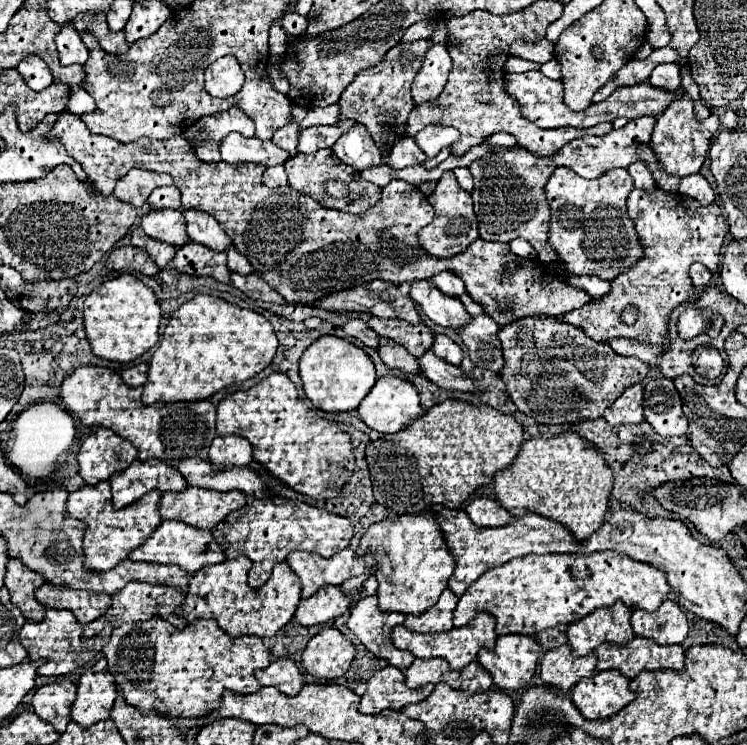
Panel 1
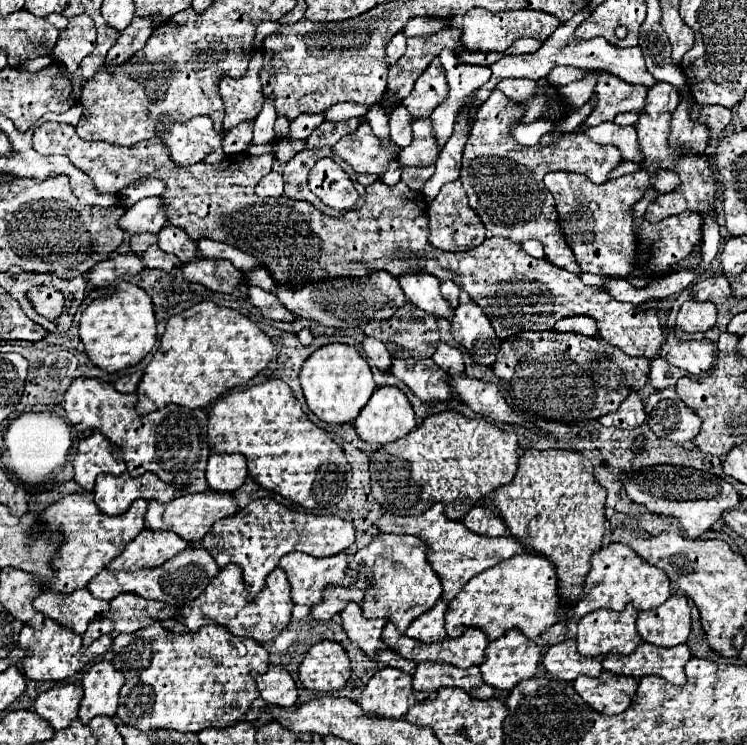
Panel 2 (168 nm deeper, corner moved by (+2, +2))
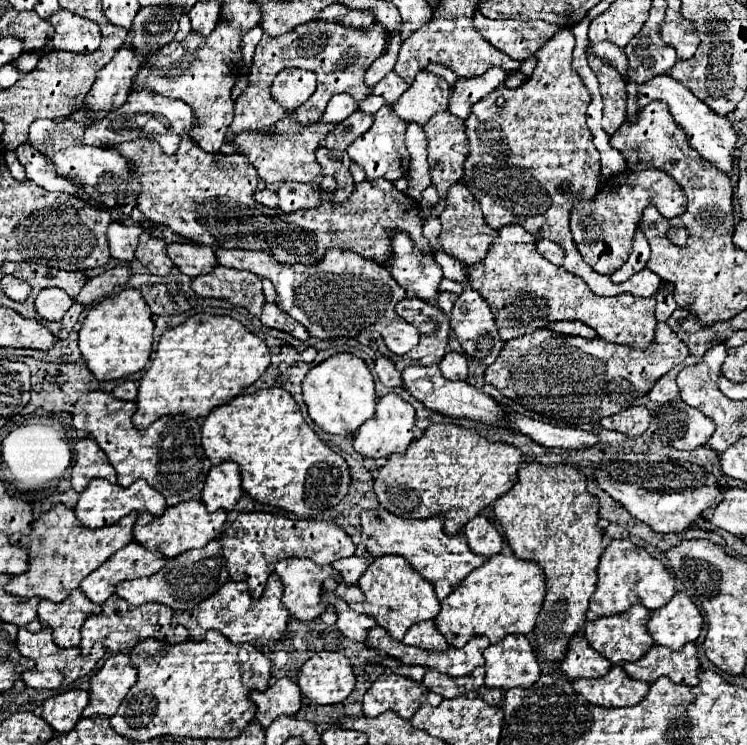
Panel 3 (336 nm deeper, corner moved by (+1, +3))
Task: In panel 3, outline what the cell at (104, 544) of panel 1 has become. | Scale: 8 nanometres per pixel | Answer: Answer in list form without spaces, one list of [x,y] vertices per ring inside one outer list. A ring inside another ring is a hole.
[[[63,504],[53,506],[49,512],[41,514],[39,520],[33,522],[33,532],[29,536],[23,534],[11,534],[9,542],[17,548],[25,548],[29,554],[29,568],[25,574],[13,576],[5,590],[11,596],[19,598],[45,598],[51,602],[63,602],[71,590],[79,588],[79,582],[89,576],[97,566],[101,566],[105,560],[109,560],[117,550],[133,542],[133,526],[135,526],[137,514],[129,514],[121,518],[117,524],[89,530],[77,524],[75,512],[69,510]]]

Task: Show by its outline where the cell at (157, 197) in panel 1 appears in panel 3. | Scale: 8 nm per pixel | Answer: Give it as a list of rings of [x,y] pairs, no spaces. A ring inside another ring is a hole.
[[[111,222],[107,230],[107,240],[109,240],[109,250],[111,256],[121,260],[121,262],[131,262],[135,258],[135,248],[137,248],[137,238],[145,230],[139,226],[123,226],[119,222]]]

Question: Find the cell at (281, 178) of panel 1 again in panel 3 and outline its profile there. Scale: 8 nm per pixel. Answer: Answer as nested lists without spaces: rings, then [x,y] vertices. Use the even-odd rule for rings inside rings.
[[[267,188],[265,190],[259,190],[259,192],[255,192],[255,200],[259,202],[259,204],[263,204],[263,206],[277,206],[277,194],[275,192],[269,192]]]

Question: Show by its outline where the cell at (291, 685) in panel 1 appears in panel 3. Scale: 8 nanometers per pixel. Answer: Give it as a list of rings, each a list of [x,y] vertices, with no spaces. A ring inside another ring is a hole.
[[[279,678],[265,692],[253,692],[251,700],[257,706],[255,720],[267,728],[277,716],[293,716],[301,708],[301,690],[289,678]]]

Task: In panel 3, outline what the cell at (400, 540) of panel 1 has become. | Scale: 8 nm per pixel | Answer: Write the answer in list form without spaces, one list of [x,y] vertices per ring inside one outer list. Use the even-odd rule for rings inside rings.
[[[401,556],[375,558],[365,574],[359,578],[359,586],[365,594],[365,600],[361,604],[353,602],[349,604],[349,608],[359,614],[373,616],[375,622],[399,642],[413,624],[433,620],[439,614],[439,600],[433,592],[433,586],[425,578],[421,578]]]

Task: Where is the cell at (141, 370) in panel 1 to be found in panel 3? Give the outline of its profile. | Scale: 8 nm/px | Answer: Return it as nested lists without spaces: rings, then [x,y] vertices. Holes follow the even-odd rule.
[[[123,382],[113,390],[113,396],[119,400],[135,400],[137,398],[137,384],[135,382]]]

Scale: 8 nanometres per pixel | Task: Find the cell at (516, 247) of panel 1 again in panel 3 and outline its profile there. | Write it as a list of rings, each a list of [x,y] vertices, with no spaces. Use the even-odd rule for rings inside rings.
[[[539,240],[537,242],[537,250],[555,266],[561,266],[563,264],[563,248],[557,246],[555,242],[551,240]]]

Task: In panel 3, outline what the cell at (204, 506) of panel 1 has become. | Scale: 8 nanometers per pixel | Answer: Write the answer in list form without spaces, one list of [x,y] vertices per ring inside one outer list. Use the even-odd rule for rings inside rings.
[[[189,500],[189,502],[181,502],[177,506],[171,506],[165,510],[163,516],[155,518],[151,514],[139,514],[137,516],[137,524],[135,524],[135,530],[133,530],[133,540],[139,542],[141,546],[149,548],[149,550],[159,550],[163,558],[171,560],[191,548],[203,548],[207,542],[215,540],[221,530],[223,530],[223,524],[225,524],[225,518],[227,514],[223,510],[217,510],[217,512],[207,512],[205,510],[205,504],[199,502],[199,500]]]

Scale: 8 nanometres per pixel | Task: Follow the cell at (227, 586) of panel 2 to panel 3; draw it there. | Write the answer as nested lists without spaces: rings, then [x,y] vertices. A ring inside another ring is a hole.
[[[277,574],[269,576],[265,592],[257,600],[247,594],[247,588],[243,582],[229,580],[219,588],[219,592],[215,592],[209,600],[201,602],[197,608],[193,608],[189,612],[175,612],[171,624],[185,626],[189,630],[191,640],[203,640],[207,630],[219,630],[233,644],[249,642],[253,646],[265,646],[265,644],[277,642],[281,638],[281,634],[285,632],[287,620],[289,620],[289,612],[281,604],[281,596],[283,596],[283,584]]]

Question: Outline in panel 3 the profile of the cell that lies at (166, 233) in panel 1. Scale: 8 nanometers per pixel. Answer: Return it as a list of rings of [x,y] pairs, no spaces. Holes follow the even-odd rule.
[[[173,242],[167,246],[167,250],[169,250],[169,258],[173,260],[173,264],[191,278],[209,274],[217,266],[215,250],[209,246]]]

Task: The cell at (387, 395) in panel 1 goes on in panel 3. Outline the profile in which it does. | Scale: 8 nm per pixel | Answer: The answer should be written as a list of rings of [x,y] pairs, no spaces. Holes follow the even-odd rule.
[[[387,394],[377,400],[377,410],[373,418],[369,418],[353,436],[355,452],[363,454],[365,458],[389,458],[391,454],[403,454],[407,446],[413,442],[415,434],[415,410],[409,402],[405,402],[397,394]]]

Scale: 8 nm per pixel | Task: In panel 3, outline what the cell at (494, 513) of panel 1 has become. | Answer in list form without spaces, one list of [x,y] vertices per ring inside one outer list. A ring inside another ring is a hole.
[[[477,516],[477,518],[469,520],[467,526],[463,528],[463,532],[467,536],[467,542],[469,542],[469,548],[473,550],[473,554],[491,558],[491,556],[499,554],[503,548],[503,538],[499,536],[495,526],[485,516]]]

